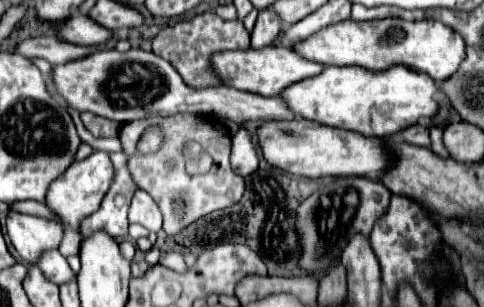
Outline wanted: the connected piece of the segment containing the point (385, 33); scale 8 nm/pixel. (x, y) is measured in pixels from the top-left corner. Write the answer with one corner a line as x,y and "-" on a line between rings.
376,19
376,21
340,21
320,29
316,35
292,43
298,55
304,59
324,63
324,65
342,65
342,67
362,67
368,71
386,71
394,65
412,67
420,73
426,73
436,83
448,79
462,59
464,59
464,39
446,27
440,21
404,21
404,19

